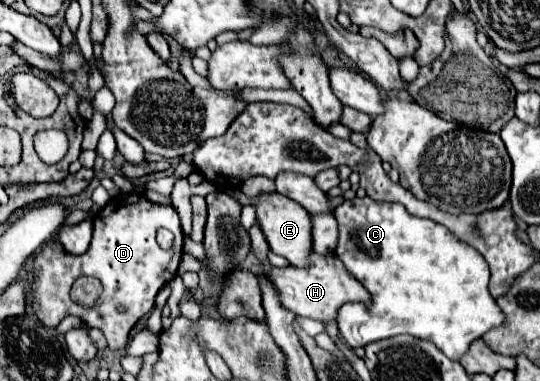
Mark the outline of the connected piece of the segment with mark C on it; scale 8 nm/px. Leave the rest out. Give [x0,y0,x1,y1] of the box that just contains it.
[336,198,504,360]

